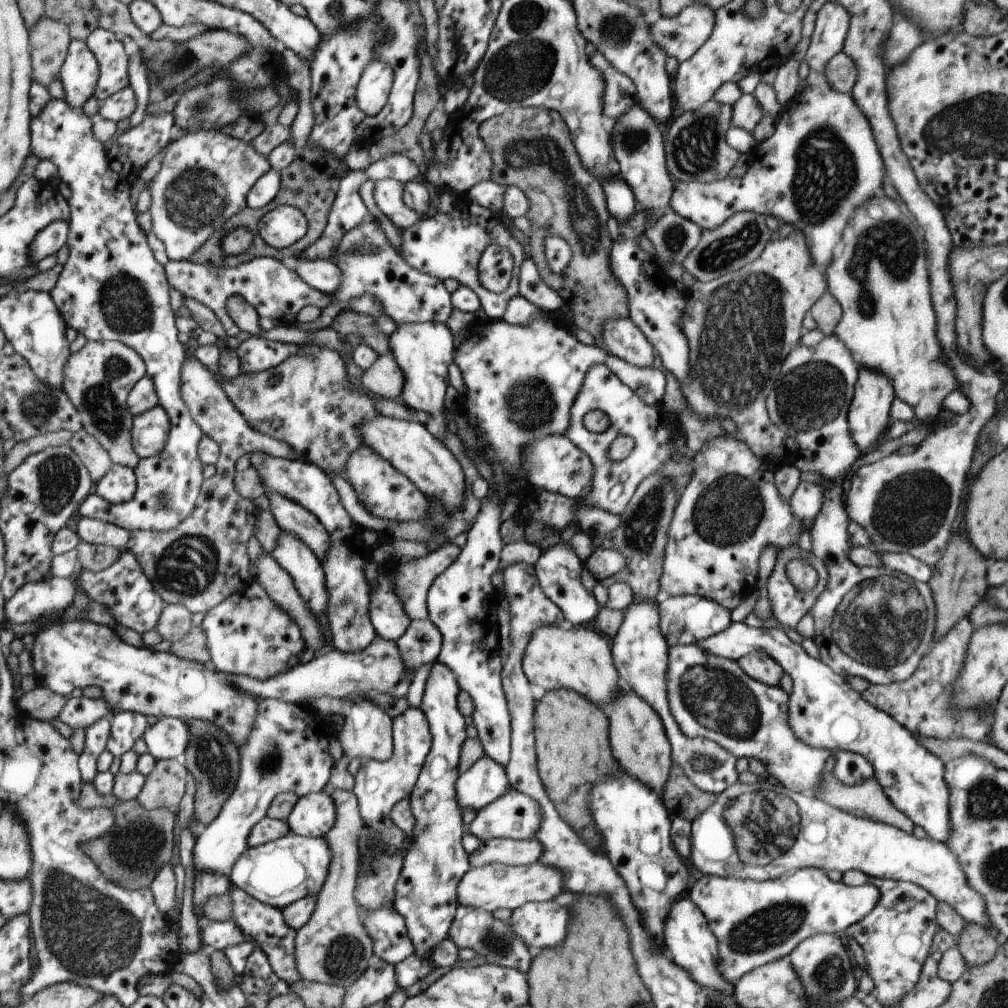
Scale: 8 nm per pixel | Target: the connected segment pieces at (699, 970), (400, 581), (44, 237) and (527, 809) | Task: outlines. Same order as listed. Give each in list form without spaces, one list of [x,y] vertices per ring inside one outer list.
[[[687,894],[673,898],[673,902],[669,904],[667,918],[663,918],[661,940],[663,940],[665,950],[671,954],[673,962],[679,964],[683,970],[689,970],[691,976],[693,976],[701,986],[709,986],[709,988],[715,988],[715,990],[725,990],[725,988],[729,986],[729,984],[725,984],[723,980],[719,980],[719,976],[715,974],[717,942],[715,942],[711,930],[707,928],[707,922],[705,922],[701,910],[689,900]]]
[[[445,544],[441,548],[437,548],[435,552],[429,552],[421,558],[399,558],[399,560],[393,560],[389,566],[387,566],[387,580],[391,584],[391,592],[395,594],[395,598],[399,600],[401,608],[405,610],[405,616],[409,620],[415,620],[415,618],[427,618],[425,614],[425,608],[427,608],[427,592],[429,592],[429,586],[433,584],[433,580],[443,574],[455,560],[457,556],[461,554],[461,546],[455,546],[455,544]]]
[[[59,218],[59,222],[51,222],[47,230],[43,230],[35,242],[31,244],[31,254],[35,258],[35,264],[41,262],[45,256],[57,254],[63,246],[67,246],[67,236],[69,236],[69,222]]]
[[[509,790],[499,800],[487,804],[483,810],[477,812],[477,816],[469,824],[469,832],[479,840],[533,840],[537,830],[543,824],[543,810],[539,806],[541,802],[537,798],[531,798],[531,794]]]

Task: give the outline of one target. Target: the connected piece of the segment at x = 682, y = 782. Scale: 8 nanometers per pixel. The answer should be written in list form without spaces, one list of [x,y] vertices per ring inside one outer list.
[[[671,764],[665,784],[663,784],[663,806],[669,818],[681,818],[693,822],[703,810],[707,810],[717,800],[717,794],[699,790],[685,778],[685,772]]]

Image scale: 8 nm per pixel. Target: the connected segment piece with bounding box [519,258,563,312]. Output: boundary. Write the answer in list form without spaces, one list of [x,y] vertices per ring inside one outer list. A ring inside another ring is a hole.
[[[525,258],[519,270],[519,296],[549,312],[557,312],[563,306],[559,296],[547,288],[543,278],[539,276],[537,264],[531,258]]]

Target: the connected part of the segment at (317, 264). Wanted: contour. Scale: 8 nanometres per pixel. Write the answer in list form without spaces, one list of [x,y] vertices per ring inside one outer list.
[[[303,252],[295,256],[291,272],[297,274],[297,278],[305,282],[309,288],[321,292],[321,296],[329,294],[339,284],[339,270],[335,268],[335,264],[331,264],[329,260],[307,258]]]

